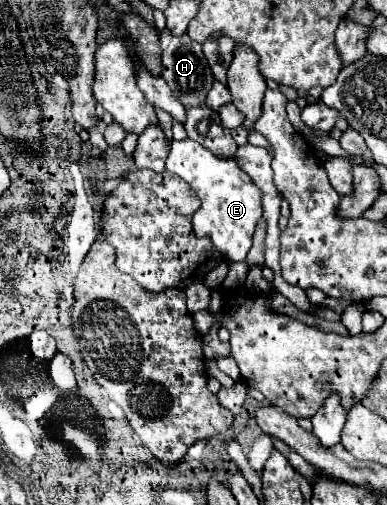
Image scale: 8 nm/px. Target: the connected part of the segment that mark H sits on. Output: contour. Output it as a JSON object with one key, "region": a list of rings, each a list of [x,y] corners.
{"region":[[[168,30],[160,32],[160,48],[162,48],[162,78],[170,84],[174,96],[188,106],[204,106],[206,92],[210,92],[210,84],[214,84],[214,76],[210,72],[208,60],[202,52],[202,46],[194,44],[188,34],[172,36]]]}

